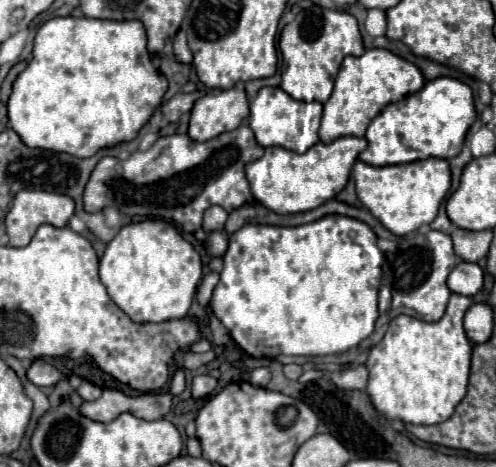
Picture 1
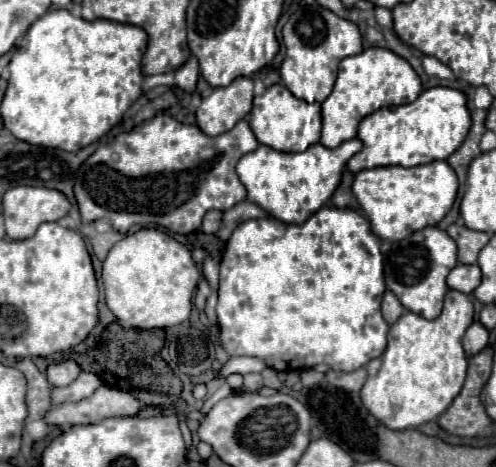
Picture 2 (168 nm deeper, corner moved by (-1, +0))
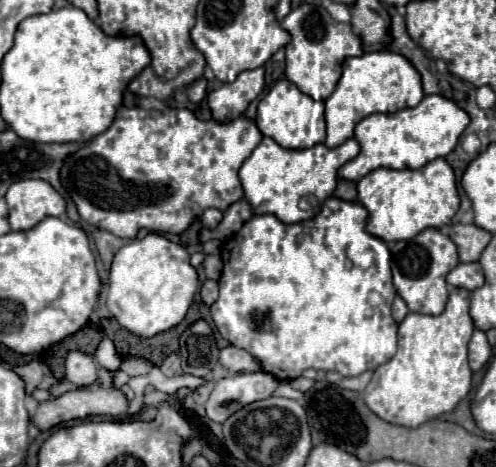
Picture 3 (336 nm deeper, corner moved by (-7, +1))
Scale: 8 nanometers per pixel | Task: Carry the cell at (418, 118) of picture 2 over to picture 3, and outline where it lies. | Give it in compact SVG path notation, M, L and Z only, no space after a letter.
M439 94L425 96L415 108L405 108L393 114L371 114L355 128L355 140L361 144L357 158L341 166L339 176L345 180L361 180L375 168L421 168L435 158L445 158L459 142L459 136L469 124L469 114Z

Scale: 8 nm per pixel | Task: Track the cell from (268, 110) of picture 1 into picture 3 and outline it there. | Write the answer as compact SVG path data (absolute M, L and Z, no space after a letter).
M283 78L277 80L269 94L259 102L255 124L263 136L273 138L283 148L311 148L319 142L325 142L325 104L315 102L293 82Z

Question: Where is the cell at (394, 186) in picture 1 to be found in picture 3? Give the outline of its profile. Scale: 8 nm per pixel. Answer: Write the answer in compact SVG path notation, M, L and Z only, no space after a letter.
M435 158L419 170L377 168L357 182L359 202L369 212L367 232L385 240L409 240L425 228L443 228L459 210L455 172L445 158Z

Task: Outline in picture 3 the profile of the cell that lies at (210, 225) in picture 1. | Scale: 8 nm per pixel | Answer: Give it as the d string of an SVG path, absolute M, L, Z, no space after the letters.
M205 210L203 218L201 218L201 224L205 228L215 228L221 222L221 218L223 218L223 214L219 210Z

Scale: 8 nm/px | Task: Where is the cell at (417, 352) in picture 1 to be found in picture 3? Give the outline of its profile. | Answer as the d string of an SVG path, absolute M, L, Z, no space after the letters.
M453 288L443 314L427 316L409 312L399 324L397 354L375 368L365 388L365 404L385 422L417 428L457 408L471 388L471 368L467 364L467 344L475 330L469 314L471 292Z

